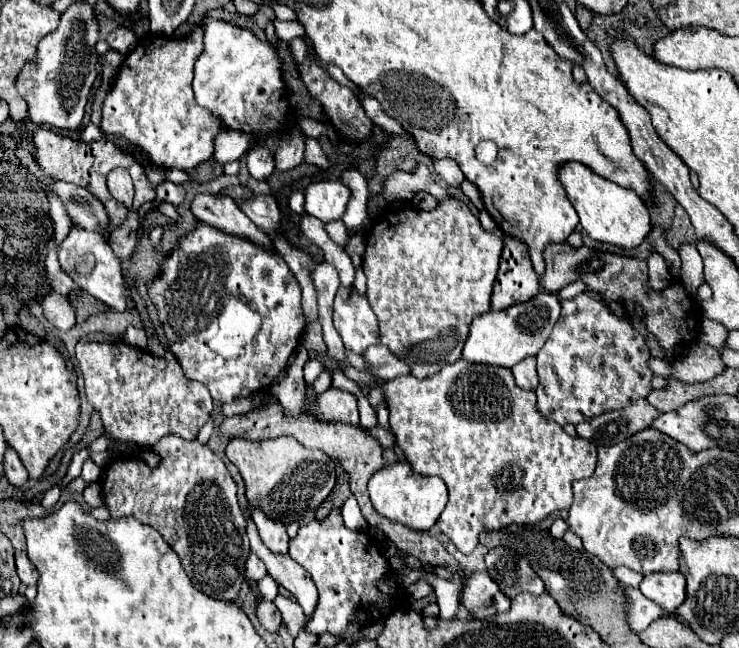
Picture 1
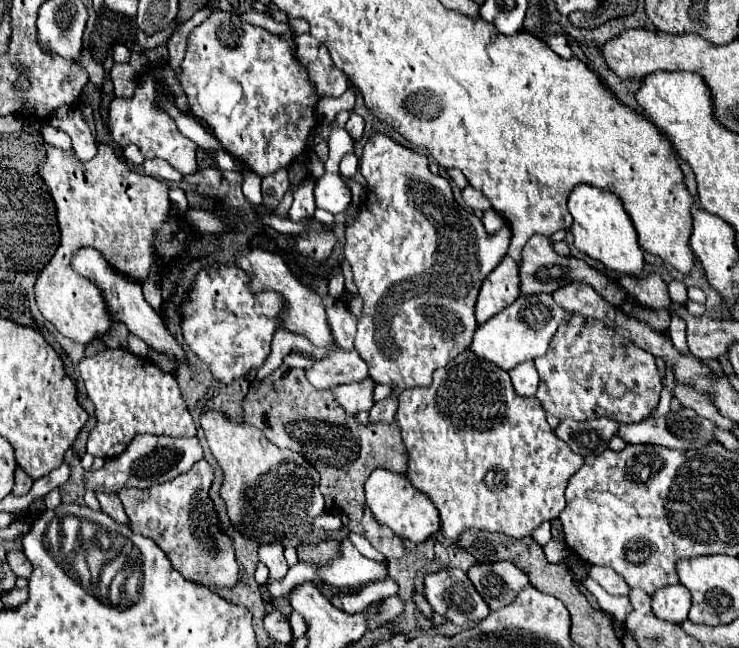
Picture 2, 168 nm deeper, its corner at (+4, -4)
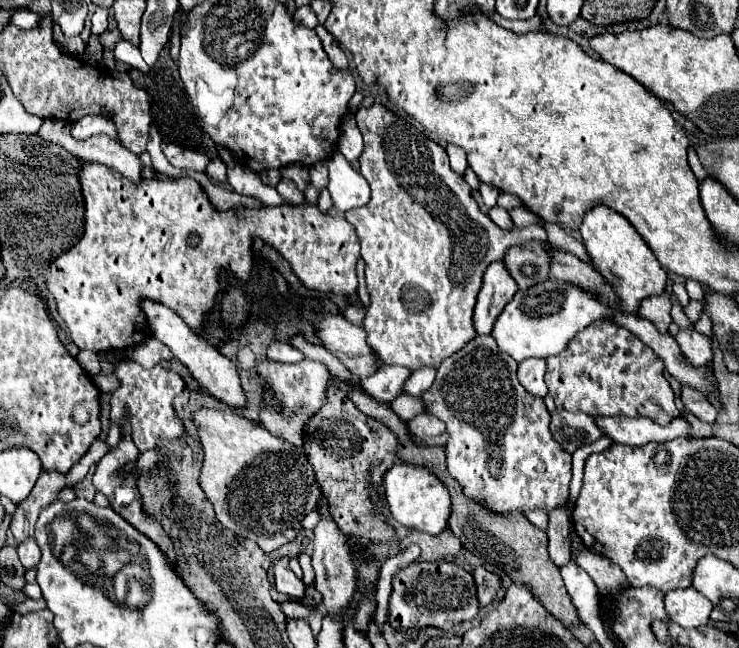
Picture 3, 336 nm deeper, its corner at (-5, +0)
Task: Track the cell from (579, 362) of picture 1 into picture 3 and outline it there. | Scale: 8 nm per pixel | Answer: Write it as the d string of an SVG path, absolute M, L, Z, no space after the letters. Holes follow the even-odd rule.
M597 320L575 334L561 354L547 358L545 384L557 408L593 416L647 416L665 424L679 416L679 410L663 372L661 358L635 334L609 320Z

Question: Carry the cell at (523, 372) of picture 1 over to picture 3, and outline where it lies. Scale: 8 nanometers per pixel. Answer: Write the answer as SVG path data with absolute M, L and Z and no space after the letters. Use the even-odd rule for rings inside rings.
M527 358L525 362L519 364L519 382L521 386L533 394L533 396L541 396L545 398L547 396L547 386L545 386L545 360L543 358Z

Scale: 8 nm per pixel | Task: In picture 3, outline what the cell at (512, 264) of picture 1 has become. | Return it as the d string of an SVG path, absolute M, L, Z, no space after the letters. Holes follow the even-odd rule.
M493 262L485 272L473 314L475 330L479 336L491 332L493 322L497 320L501 310L511 302L515 292L517 292L517 282L509 274L507 266L503 262Z

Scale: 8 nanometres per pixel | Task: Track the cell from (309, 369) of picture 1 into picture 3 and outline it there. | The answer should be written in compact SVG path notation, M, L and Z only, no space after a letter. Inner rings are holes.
M273 342L267 348L267 358L275 360L275 362L297 362L305 356L303 356L303 352L299 352L295 346L291 346L287 342Z

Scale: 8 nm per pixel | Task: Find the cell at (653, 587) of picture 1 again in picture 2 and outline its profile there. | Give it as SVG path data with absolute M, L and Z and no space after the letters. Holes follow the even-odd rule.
M682 584L660 588L652 596L652 612L656 614L656 618L664 622L672 622L672 624L684 622L688 618L690 606L692 606L692 598Z

